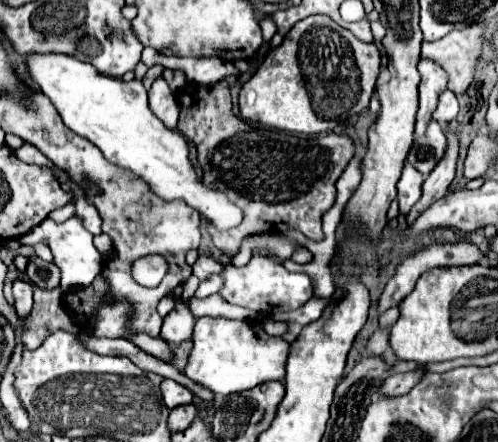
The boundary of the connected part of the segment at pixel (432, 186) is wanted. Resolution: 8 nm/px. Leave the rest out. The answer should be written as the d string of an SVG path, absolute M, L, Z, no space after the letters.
M444 127L446 133L446 151L444 157L440 159L440 163L432 169L432 173L426 177L424 185L422 185L422 197L420 201L410 209L408 213L408 223L412 223L424 209L428 209L432 203L436 203L438 199L442 199L450 187L450 183L454 181L456 175L456 161L458 161L458 137Z

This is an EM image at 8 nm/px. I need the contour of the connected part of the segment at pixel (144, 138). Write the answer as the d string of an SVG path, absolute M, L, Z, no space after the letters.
M30 55L26 63L30 67L32 79L54 103L64 125L92 141L102 151L106 161L132 171L160 199L182 199L218 231L226 231L242 223L240 207L226 199L226 193L214 191L198 179L196 169L190 161L190 147L186 137L176 129L166 127L152 113L142 81L122 81L100 75L90 63L78 61L76 57L72 59L70 55Z

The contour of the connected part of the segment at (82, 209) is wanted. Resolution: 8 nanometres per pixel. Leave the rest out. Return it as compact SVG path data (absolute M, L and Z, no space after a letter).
M76 197L74 209L76 209L74 215L78 215L78 217L82 219L82 225L84 225L92 235L98 235L102 221L100 221L100 215L98 215L96 207L94 207L90 201L86 201L84 197Z

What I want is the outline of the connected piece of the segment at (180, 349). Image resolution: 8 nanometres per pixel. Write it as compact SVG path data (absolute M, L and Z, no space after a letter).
M188 341L188 343L182 343L182 345L174 347L174 353L176 353L176 359L172 361L172 365L174 365L174 367L178 367L180 371L184 371L184 367L186 367L186 361L188 361L188 355L190 355L190 349L192 349L192 341Z

